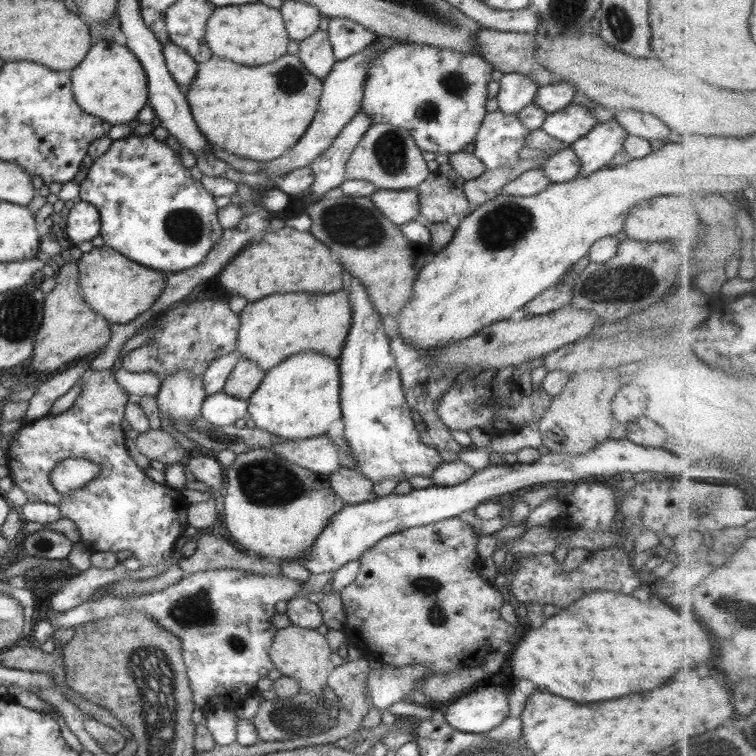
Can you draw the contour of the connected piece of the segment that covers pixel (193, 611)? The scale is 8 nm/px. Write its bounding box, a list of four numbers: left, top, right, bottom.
[48,570,303,711]

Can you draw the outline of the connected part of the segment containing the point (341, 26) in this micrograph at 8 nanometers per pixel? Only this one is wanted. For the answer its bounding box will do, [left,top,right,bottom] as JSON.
[327,17,376,61]

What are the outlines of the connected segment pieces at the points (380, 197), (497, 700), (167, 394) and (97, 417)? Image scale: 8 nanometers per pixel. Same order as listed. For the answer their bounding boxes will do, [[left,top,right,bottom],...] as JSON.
[[369,189,420,226],[443,686,510,734],[156,372,206,422],[3,369,188,567]]

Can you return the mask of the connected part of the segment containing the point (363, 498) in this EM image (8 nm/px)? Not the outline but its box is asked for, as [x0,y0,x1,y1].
[328,466,377,505]

